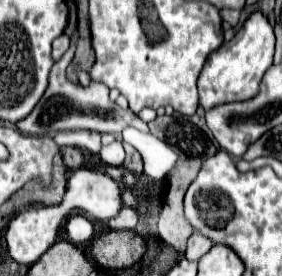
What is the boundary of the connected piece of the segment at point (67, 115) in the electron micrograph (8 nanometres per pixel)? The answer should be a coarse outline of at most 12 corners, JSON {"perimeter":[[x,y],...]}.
{"perimeter":[[78,41],[52,66],[36,108],[20,132],[118,134],[146,130],[134,112],[110,100],[104,84],[68,80]]}

